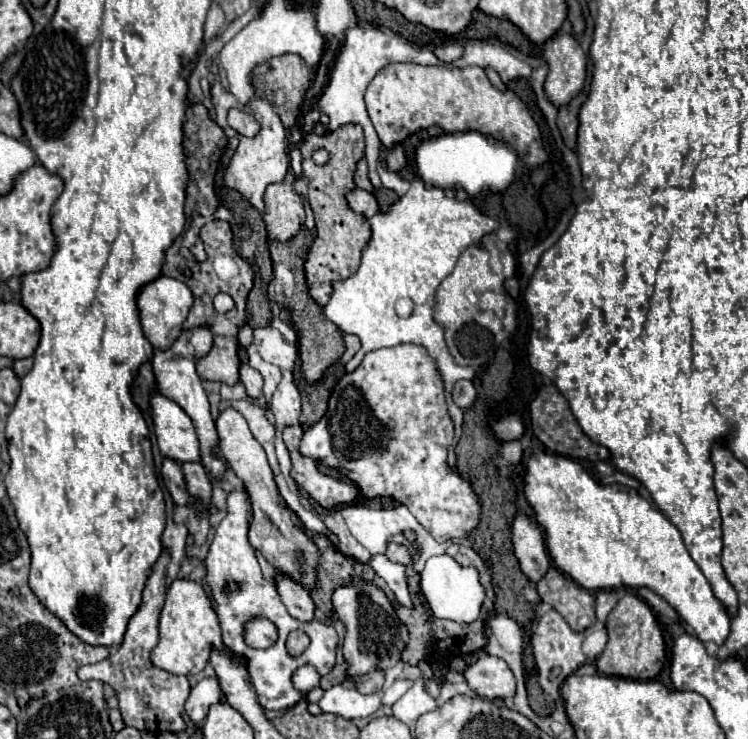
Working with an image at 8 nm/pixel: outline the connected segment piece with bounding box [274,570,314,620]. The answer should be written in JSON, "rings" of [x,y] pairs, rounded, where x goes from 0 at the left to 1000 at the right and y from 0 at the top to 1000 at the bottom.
{"rings":[[[369,771],[366,793],[369,793],[380,820],[385,823],[385,828],[393,836],[398,836],[398,839],[420,836],[420,815],[406,793],[398,793],[398,788],[393,788],[390,782],[382,782],[382,777],[377,777],[374,771]]]}

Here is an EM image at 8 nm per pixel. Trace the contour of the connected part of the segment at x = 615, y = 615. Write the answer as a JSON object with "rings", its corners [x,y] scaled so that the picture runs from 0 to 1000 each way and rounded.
{"rings":[[[834,804],[824,823],[816,828],[810,850],[816,866],[797,893],[799,909],[848,920],[872,920],[882,912],[890,899],[890,869],[877,834],[858,809],[853,809],[850,804]]]}

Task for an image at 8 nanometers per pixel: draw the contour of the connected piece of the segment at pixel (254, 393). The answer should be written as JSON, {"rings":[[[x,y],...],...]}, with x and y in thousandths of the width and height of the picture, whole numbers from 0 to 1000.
{"rings":[[[332,493],[324,495],[321,498],[321,517],[326,520],[332,539],[337,539],[337,541],[348,539],[348,533],[350,533],[350,509],[348,509],[345,501],[340,501]]]}

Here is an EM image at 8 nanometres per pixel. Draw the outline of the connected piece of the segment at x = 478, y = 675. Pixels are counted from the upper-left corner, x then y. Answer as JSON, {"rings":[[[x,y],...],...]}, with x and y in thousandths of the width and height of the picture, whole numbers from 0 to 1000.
{"rings":[[[644,882],[636,896],[620,907],[626,928],[644,945],[682,945],[687,939],[687,915],[679,899]]]}

